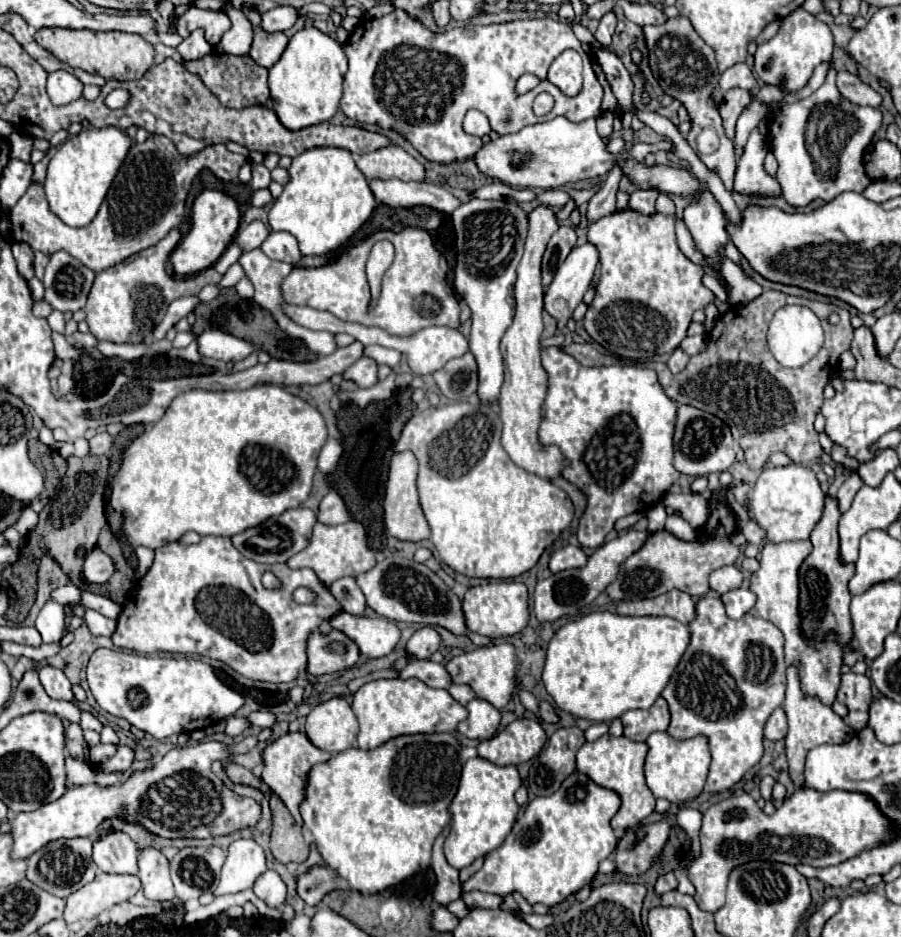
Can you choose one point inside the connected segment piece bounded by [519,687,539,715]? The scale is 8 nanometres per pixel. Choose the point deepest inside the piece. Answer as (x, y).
(529, 702)

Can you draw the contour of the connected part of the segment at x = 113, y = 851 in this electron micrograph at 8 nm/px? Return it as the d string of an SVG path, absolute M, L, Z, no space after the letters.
M109 829L93 843L93 861L105 873L137 873L139 849L135 841L123 833Z

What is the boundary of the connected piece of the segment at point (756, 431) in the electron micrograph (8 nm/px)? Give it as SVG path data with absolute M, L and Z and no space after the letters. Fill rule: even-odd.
M763 291L747 305L731 307L727 313L719 315L707 337L707 347L693 355L681 373L673 375L665 363L651 363L651 367L657 371L665 395L675 403L693 405L713 415L725 415L733 439L743 449L745 463L751 469L761 471L775 451L787 453L795 463L809 465L819 459L821 453L813 421L823 405L823 389L831 379L831 369L837 369L839 365L839 355L849 349L851 339L853 327L845 309L805 297L791 297L781 291ZM785 305L809 307L819 317L825 331L825 343L815 359L797 369L779 365L765 339L773 313ZM829 313L839 313L841 321L829 325Z

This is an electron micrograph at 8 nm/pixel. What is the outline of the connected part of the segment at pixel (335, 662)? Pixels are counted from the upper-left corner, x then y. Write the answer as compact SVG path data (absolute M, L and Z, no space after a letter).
M311 631L307 637L307 667L305 673L325 675L349 669L359 661L357 645L341 631L321 633Z

